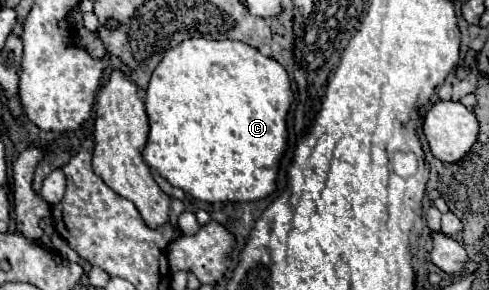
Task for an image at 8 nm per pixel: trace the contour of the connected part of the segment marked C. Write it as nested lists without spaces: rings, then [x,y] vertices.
[[[186,39],[180,45],[168,49],[162,57],[162,61],[156,65],[156,69],[152,71],[148,89],[146,89],[146,113],[148,113],[148,121],[150,121],[150,135],[148,135],[148,143],[142,151],[142,159],[144,163],[160,173],[164,179],[168,179],[174,187],[180,187],[182,191],[190,193],[194,199],[206,201],[206,203],[236,203],[236,201],[256,201],[262,199],[266,195],[270,195],[276,189],[276,173],[278,173],[278,161],[286,149],[286,113],[288,107],[292,103],[292,91],[290,91],[290,79],[288,73],[284,71],[284,67],[270,59],[264,57],[262,53],[258,53],[258,49],[242,43],[242,41],[208,41],[208,39]]]

